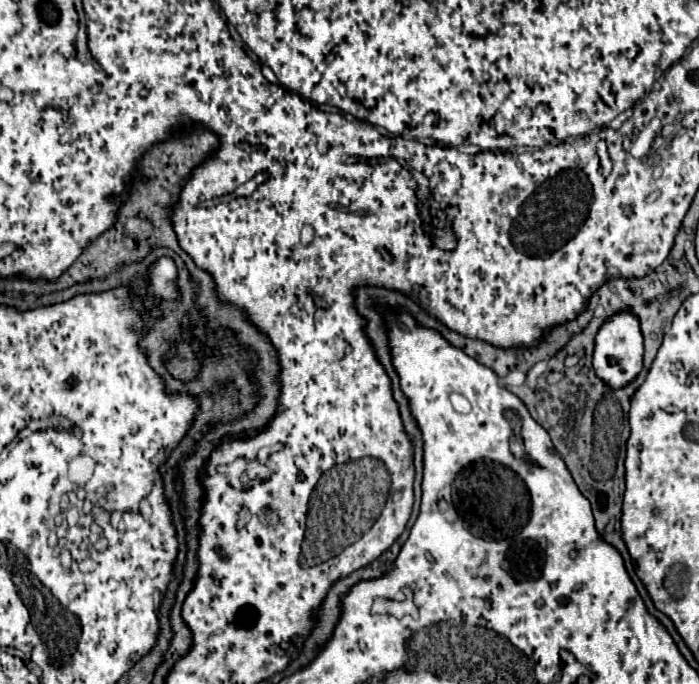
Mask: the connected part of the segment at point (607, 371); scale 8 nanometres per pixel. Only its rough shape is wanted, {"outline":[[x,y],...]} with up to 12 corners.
{"outline":[[616,311],[596,333],[596,375],[612,389],[642,371],[638,317]]}

